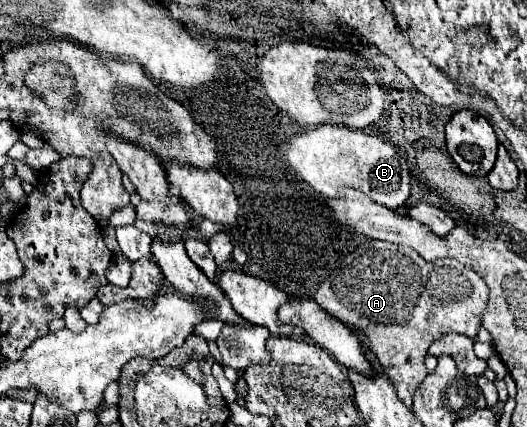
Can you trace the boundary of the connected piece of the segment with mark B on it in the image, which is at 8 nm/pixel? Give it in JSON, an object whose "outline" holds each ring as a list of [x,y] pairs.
{"outline":[[[320,125],[300,135],[288,137],[284,145],[284,161],[306,181],[310,187],[326,197],[342,197],[344,187],[366,193],[378,205],[398,209],[410,197],[412,175],[406,159],[400,157],[398,149],[380,139],[380,135],[368,135],[362,131],[348,129],[346,125]]]}

